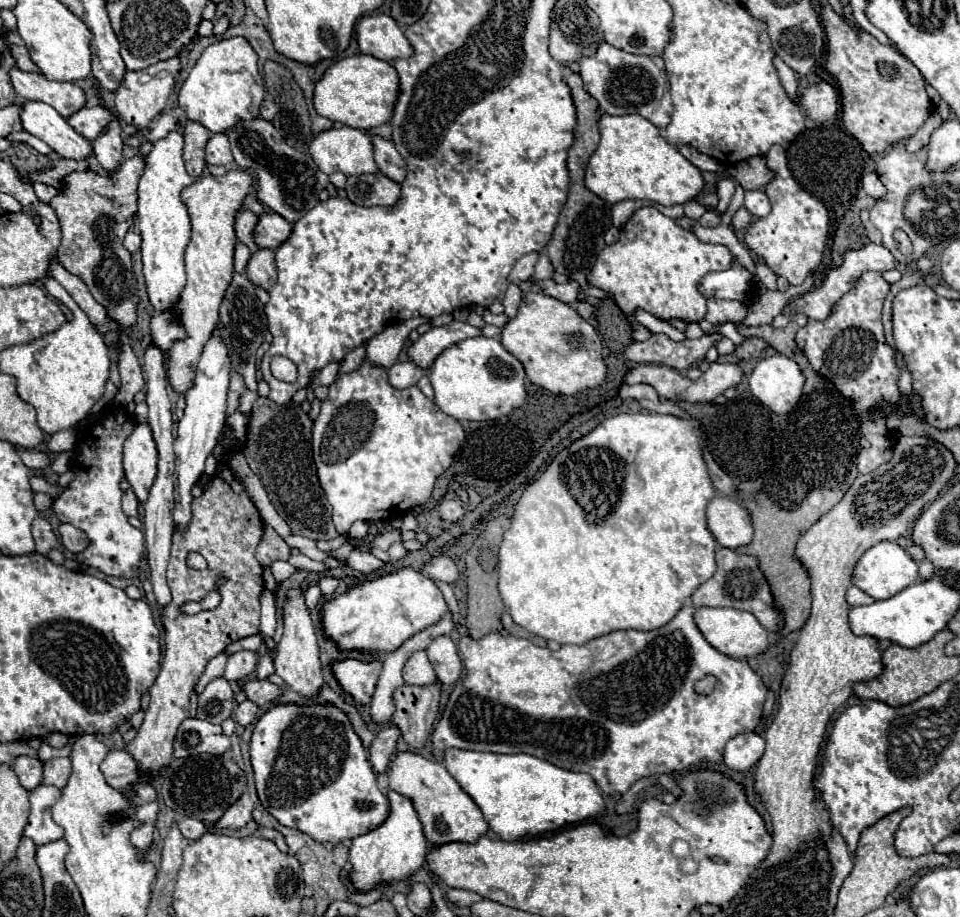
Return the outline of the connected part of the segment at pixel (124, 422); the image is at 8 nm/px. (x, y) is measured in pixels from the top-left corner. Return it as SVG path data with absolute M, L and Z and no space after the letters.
M107 411L91 429L91 435L77 443L77 463L73 467L75 479L53 505L53 511L63 523L83 529L91 539L91 545L77 555L79 563L87 563L105 575L129 579L141 575L141 557L145 555L145 535L135 529L121 511L123 491L119 481L123 477L123 443L131 435L133 425L135 421L125 411Z

